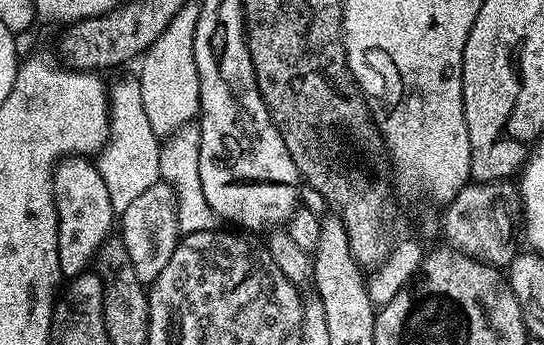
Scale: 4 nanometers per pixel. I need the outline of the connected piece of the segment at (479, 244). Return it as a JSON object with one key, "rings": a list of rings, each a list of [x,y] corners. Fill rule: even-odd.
{"rings":[[[514,181],[470,182],[453,200],[446,204],[443,212],[445,212],[445,216],[442,215],[441,218],[441,232],[443,236],[446,236],[448,245],[493,267],[508,267],[510,261],[516,256],[517,246],[514,246],[515,240],[513,236],[516,228],[518,231],[522,210],[520,187]]]}

